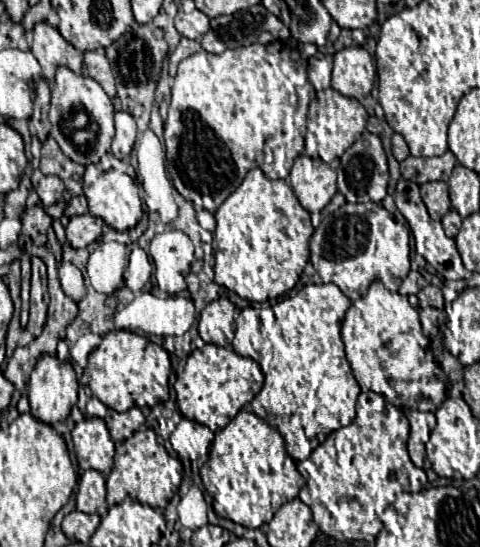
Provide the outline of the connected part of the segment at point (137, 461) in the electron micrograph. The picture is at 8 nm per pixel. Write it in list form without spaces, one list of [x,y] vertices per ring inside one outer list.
[[[141,428],[115,446],[115,464],[107,476],[107,504],[115,506],[129,496],[141,504],[151,504],[151,508],[165,508],[179,490],[181,472],[181,462],[167,454],[165,446],[157,442],[155,432],[151,428]]]

